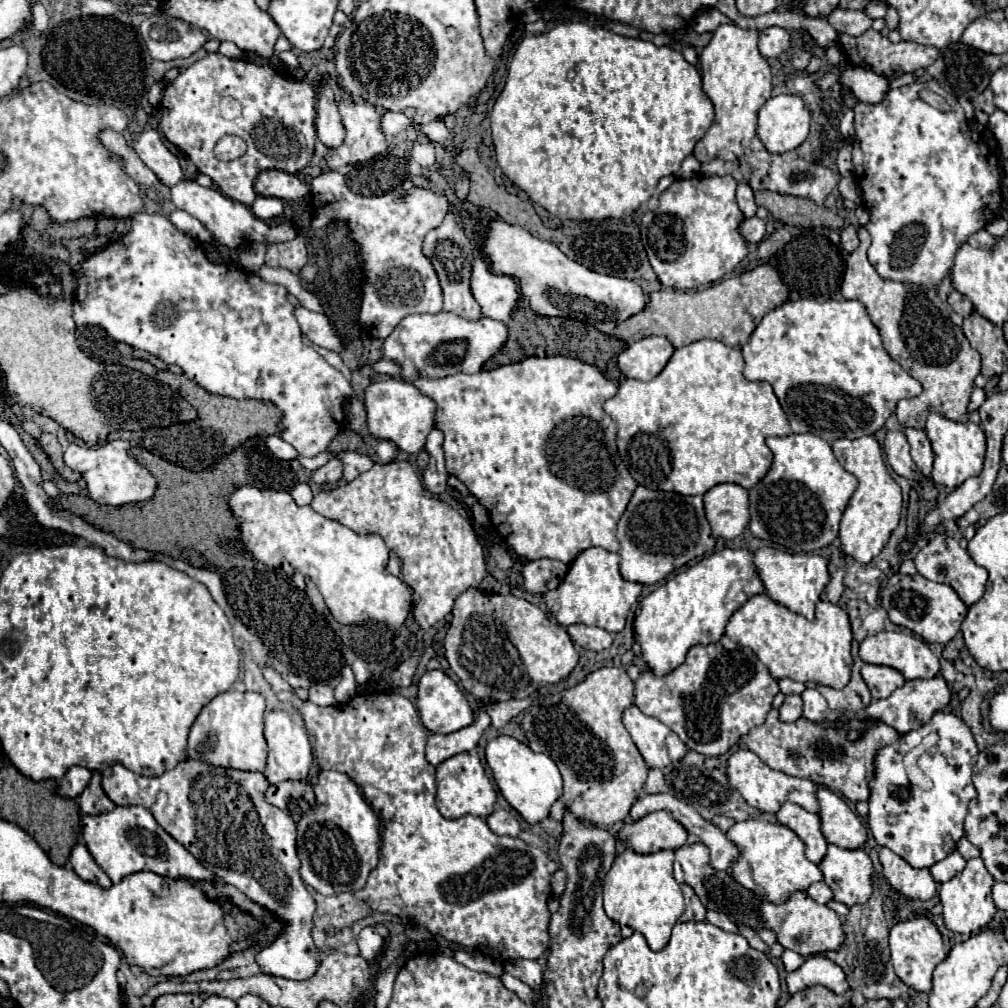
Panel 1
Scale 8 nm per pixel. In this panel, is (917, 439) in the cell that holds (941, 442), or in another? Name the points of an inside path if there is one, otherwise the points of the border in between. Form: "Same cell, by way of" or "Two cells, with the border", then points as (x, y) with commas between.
Two cells, with the border (924, 429), (926, 431), (926, 434), (928, 435), (928, 440), (930, 440), (931, 442), (932, 452), (934, 455), (934, 461), (930, 478)

